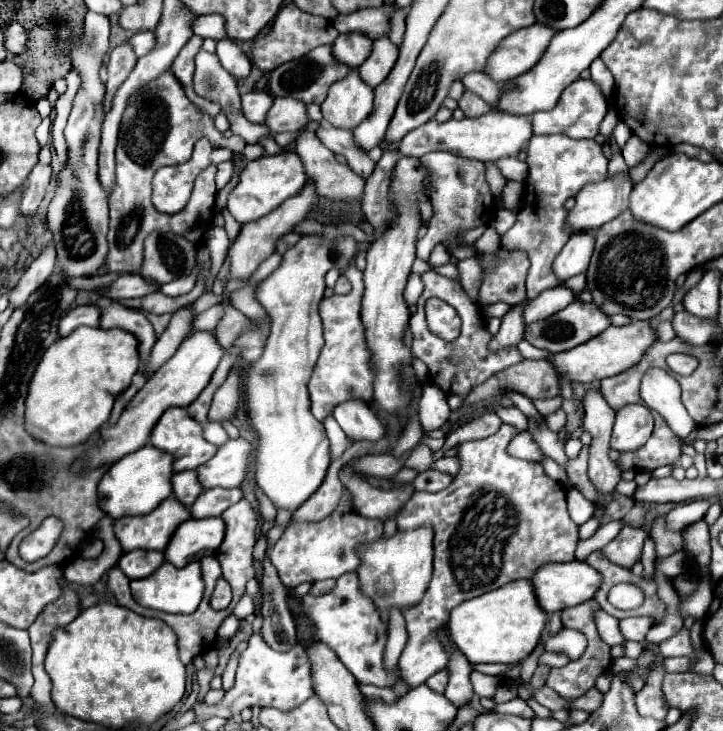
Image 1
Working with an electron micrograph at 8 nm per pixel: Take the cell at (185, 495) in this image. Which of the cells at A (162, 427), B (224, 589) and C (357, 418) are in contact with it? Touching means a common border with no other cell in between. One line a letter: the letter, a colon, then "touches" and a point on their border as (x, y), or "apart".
A: touches (184, 470)
B: apart
C: apart

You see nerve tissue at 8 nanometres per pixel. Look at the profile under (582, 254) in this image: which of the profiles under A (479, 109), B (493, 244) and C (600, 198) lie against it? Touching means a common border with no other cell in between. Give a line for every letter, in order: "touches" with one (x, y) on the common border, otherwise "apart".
A: apart
B: apart
C: touches (582, 231)

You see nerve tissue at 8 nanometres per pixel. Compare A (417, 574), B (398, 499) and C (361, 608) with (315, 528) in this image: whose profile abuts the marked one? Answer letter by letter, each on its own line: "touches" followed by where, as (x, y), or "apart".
A: touches (360, 546)
B: touches (365, 516)
C: touches (345, 573)

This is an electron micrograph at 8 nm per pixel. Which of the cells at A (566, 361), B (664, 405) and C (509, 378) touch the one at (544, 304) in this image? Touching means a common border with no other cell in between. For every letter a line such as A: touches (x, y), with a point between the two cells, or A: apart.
A: apart
B: apart
C: apart

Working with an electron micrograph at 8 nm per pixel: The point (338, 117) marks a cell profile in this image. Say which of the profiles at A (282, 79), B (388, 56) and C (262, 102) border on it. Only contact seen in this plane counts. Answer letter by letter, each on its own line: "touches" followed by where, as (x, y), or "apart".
A: touches (333, 83)
B: touches (362, 80)
C: apart

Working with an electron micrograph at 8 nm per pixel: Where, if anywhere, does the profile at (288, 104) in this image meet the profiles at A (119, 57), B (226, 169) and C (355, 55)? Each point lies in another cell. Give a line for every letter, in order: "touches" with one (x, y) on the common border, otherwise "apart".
A: apart
B: apart
C: apart

